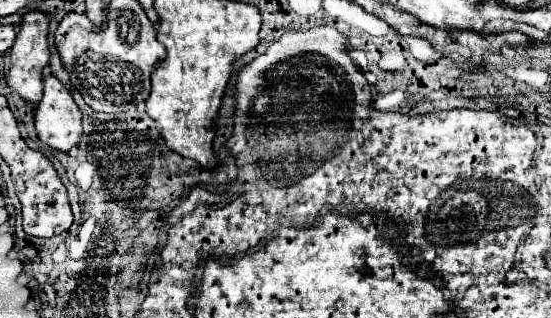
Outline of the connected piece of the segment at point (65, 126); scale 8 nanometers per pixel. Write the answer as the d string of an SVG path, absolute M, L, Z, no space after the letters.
M43 76L43 98L35 108L35 128L43 144L69 152L83 134L81 110L69 90L53 76Z

